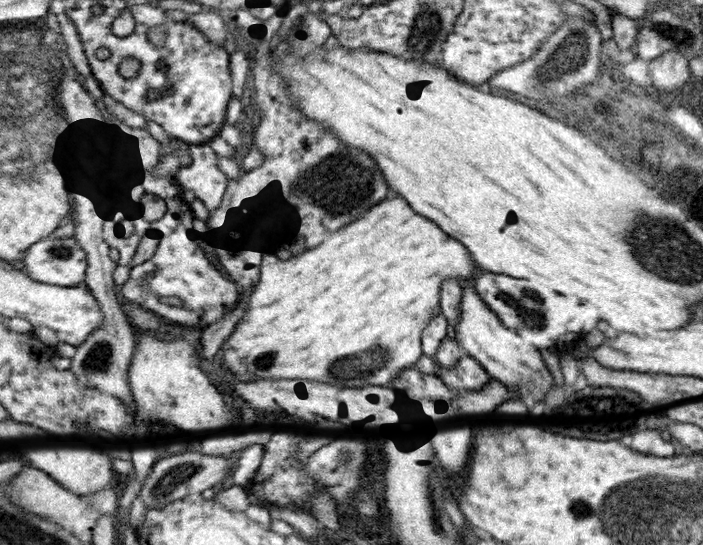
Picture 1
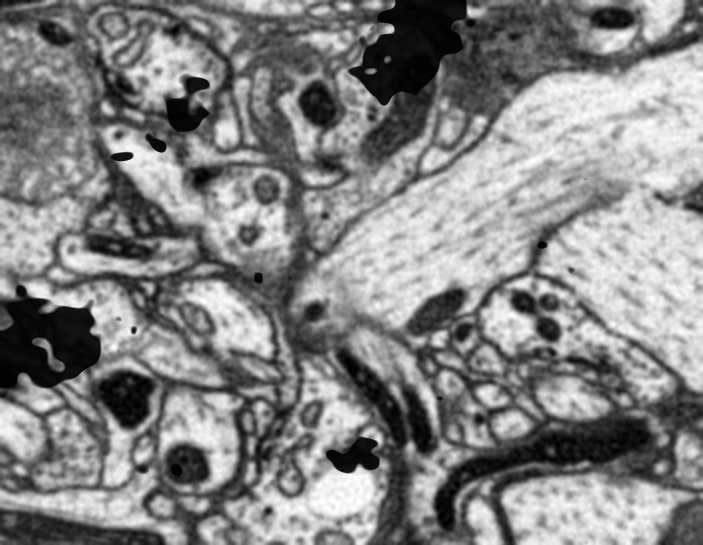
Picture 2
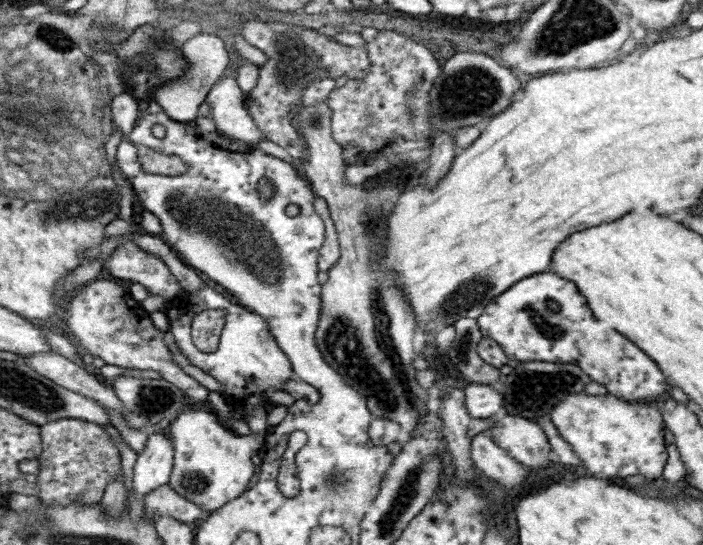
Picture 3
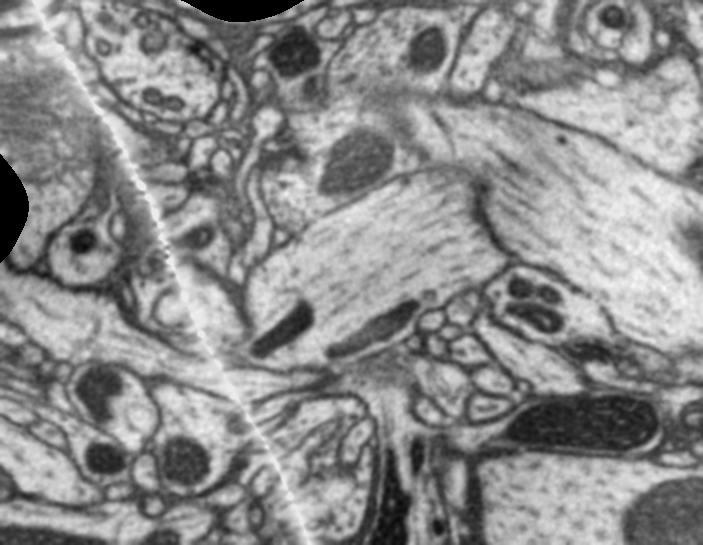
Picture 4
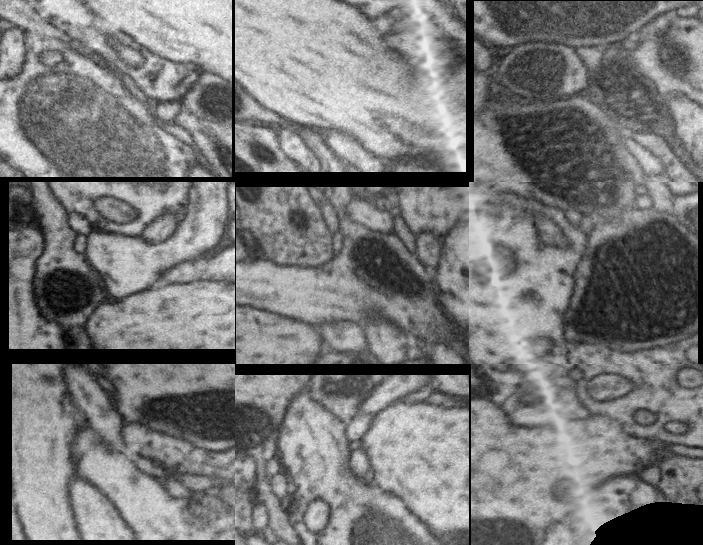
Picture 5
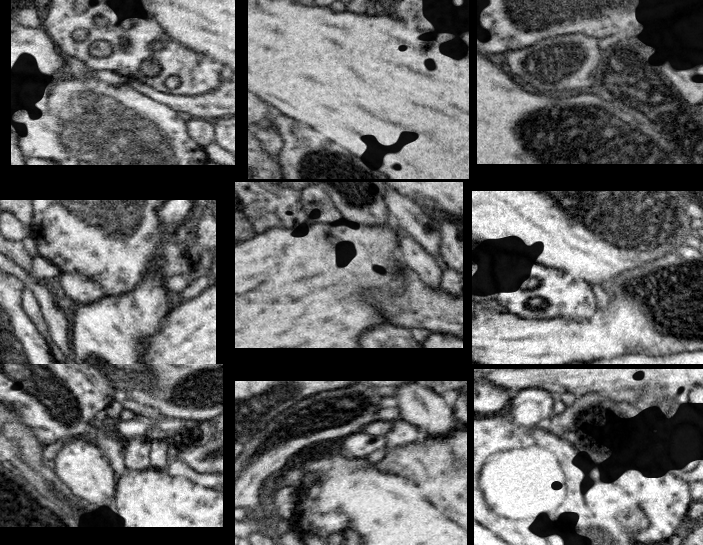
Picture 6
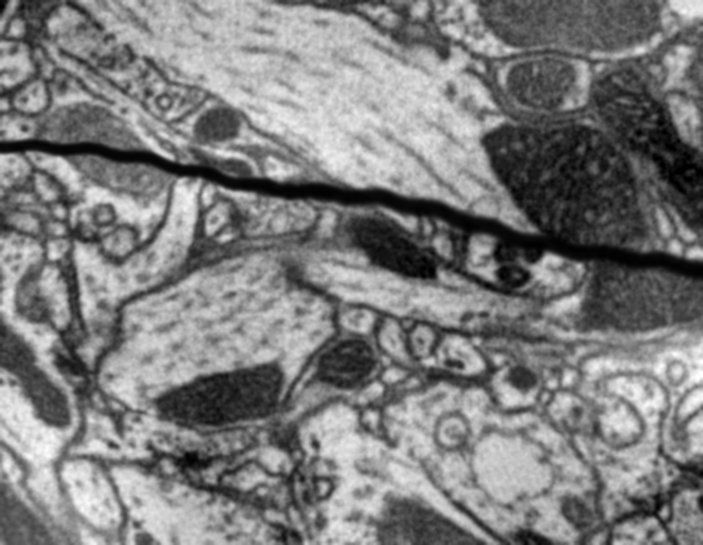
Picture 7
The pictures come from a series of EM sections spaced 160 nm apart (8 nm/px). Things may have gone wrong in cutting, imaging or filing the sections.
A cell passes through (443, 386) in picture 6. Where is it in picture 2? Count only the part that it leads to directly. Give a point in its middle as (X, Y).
(489, 359)

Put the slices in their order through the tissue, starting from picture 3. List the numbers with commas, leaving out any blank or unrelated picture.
3, 2, 4, 1, 6, 7, 5

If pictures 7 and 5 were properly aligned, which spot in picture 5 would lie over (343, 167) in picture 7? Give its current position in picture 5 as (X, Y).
(347, 137)

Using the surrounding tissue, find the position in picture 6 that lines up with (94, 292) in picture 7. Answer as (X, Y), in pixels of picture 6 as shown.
(78, 319)

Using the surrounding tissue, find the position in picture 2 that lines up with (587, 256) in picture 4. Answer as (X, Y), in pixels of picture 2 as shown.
(573, 257)

